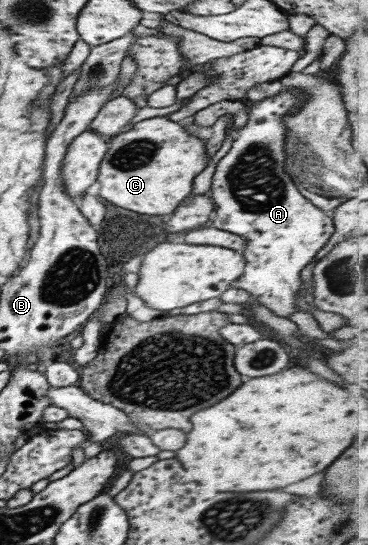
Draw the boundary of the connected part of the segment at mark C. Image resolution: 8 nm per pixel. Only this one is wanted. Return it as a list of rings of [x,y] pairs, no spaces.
[[[167,116],[141,120],[128,132],[107,139],[108,148],[97,172],[97,196],[138,214],[172,214],[180,200],[190,192],[192,178],[208,162],[204,143],[186,135],[182,123],[173,122]]]

